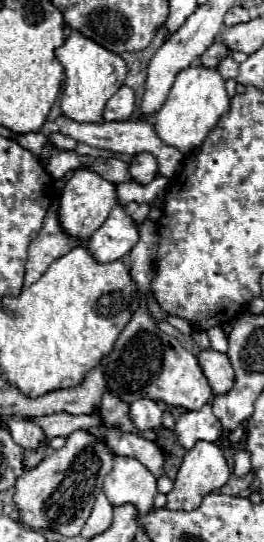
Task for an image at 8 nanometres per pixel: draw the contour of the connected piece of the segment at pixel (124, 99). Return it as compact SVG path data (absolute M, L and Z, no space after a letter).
M121 86L109 98L109 102L105 104L103 118L107 122L123 122L123 120L129 120L133 116L133 110L135 110L135 94L133 94L133 88Z

